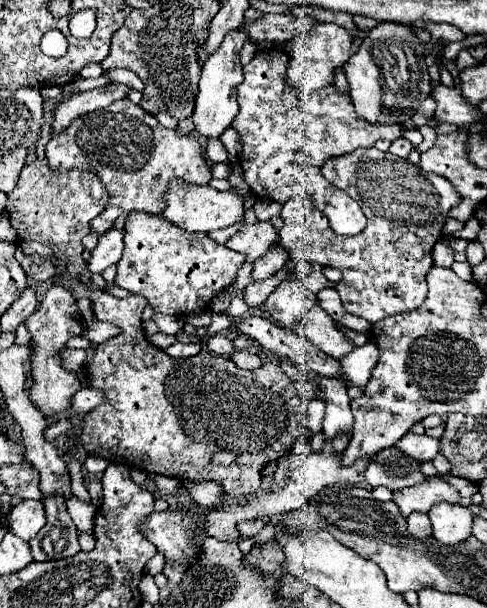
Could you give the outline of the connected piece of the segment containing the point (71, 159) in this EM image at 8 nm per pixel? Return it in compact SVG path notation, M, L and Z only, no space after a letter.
M129 99L115 101L113 105L99 109L97 113L83 115L75 119L57 139L47 143L47 161L51 171L71 171L71 169L85 169L95 173L109 193L107 207L91 221L91 233L103 235L115 225L115 219L121 213L131 211L153 211L161 213L165 207L165 193L173 179L179 179L187 185L207 185L211 181L211 169L207 159L201 153L201 147L193 135L181 137L175 129L165 129L157 123L153 115L143 111L139 105L131 103Z

